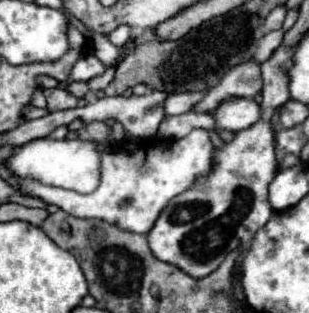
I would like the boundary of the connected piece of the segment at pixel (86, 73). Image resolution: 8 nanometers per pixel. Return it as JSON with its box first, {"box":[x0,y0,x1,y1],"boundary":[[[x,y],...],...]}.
{"box":[70,54,106,82],"boundary":[[[86,54],[82,56],[76,64],[74,64],[74,70],[70,74],[70,82],[74,80],[92,80],[96,76],[102,76],[106,72],[106,66],[92,54]]]}

